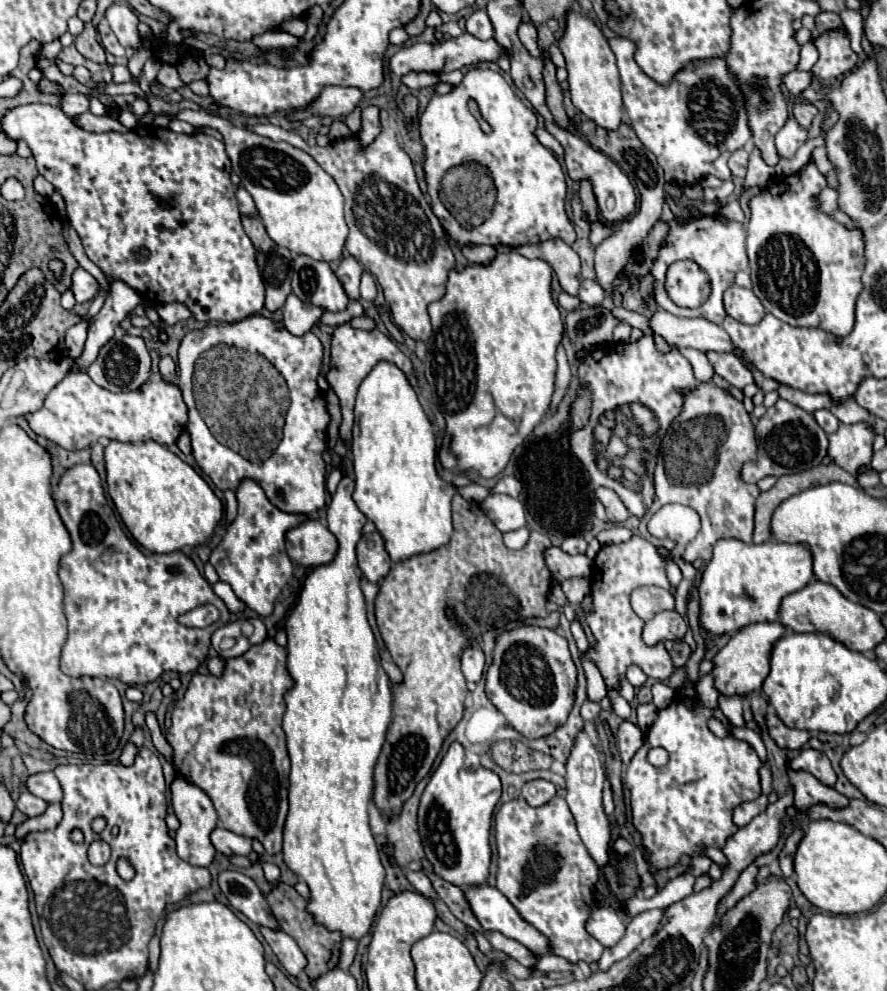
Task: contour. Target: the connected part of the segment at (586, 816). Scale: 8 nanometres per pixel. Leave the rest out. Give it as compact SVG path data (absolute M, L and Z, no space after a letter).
M582 730L576 738L576 744L568 756L568 762L566 762L566 768L568 768L568 774L566 774L566 802L570 806L570 812L574 814L576 818L576 824L578 824L578 832L580 832L580 838L588 850L588 854L592 856L592 860L604 868L610 864L610 852L612 852L612 834L610 834L610 820L608 816L604 814L604 808L602 808L602 788L604 788L604 770L602 770L602 764L600 764L600 754L598 750L594 748L592 740L588 738L588 734Z

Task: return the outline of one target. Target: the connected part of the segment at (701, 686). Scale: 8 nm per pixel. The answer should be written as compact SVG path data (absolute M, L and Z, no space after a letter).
M712 672L710 674L704 674L698 682L696 682L696 690L698 694L708 700L708 706L714 708L716 706L716 700L718 700L718 690L714 686L714 680L712 680Z

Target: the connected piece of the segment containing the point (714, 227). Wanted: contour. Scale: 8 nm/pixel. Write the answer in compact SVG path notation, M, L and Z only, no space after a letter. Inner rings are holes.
M696 216L690 218L686 222L678 222L678 220L670 220L668 222L668 234L662 240L662 246L658 250L658 258L654 260L654 268L652 268L652 278L654 278L654 300L660 308L664 308L666 312L674 314L674 316L682 316L682 318L706 318L714 324L722 324L722 320L726 318L726 310L722 304L722 294L728 286L734 284L734 274L738 270L748 270L748 256L746 256L746 230L744 224L740 222L732 222L728 218L712 218L712 216ZM676 260L692 260L696 262L702 270L706 270L706 274L710 276L712 282L712 294L710 298L698 308L698 310L688 310L688 308L680 308L676 306L668 296L666 296L666 288L664 288L664 278L666 278L666 270L672 262Z

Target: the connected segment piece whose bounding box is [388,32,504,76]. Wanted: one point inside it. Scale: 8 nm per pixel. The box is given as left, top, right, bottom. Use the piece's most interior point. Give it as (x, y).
(465, 51)

